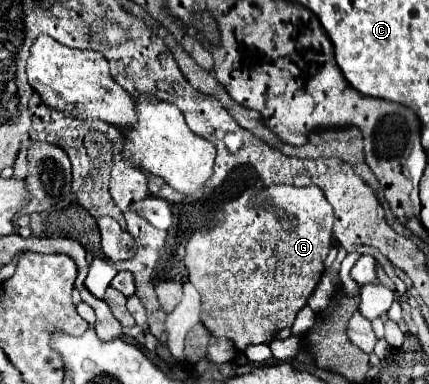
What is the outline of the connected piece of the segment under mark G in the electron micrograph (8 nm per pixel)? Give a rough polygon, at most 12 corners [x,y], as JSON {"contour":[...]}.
{"contour":[[315,185],[247,189],[187,241],[201,323],[291,327],[331,249]]}

